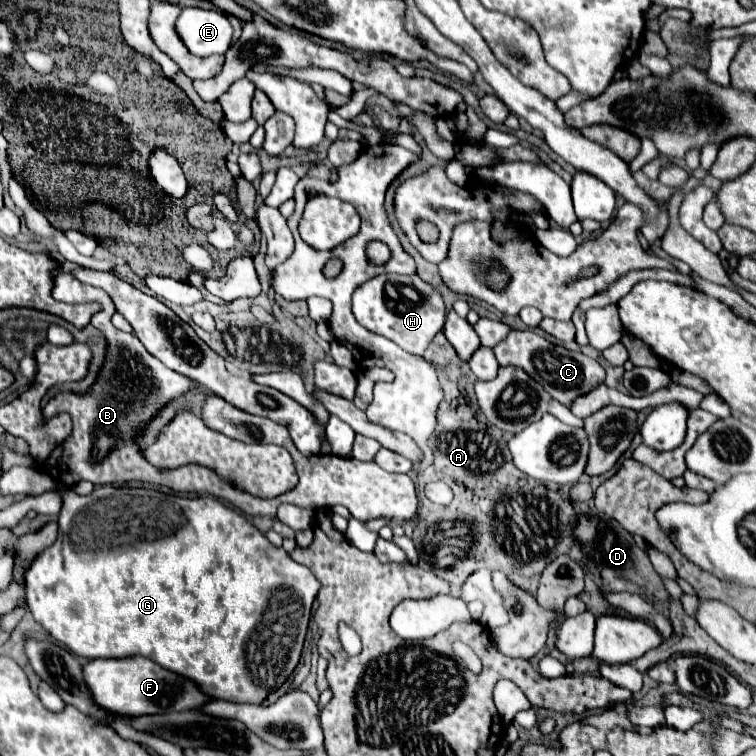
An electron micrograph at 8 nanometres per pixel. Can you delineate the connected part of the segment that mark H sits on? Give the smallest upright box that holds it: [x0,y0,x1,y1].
[352,274,446,354]

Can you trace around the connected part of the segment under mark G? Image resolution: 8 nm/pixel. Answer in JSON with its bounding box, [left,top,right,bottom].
[26,486,320,704]

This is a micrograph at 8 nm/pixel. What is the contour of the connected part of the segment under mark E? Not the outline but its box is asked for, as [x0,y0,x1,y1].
[176,6,234,58]

